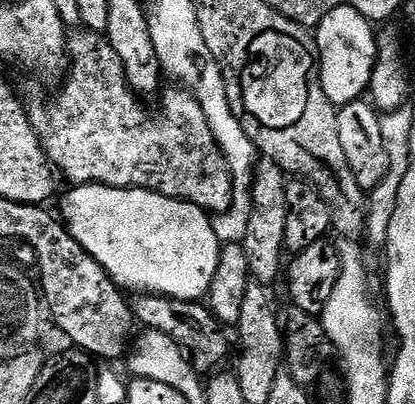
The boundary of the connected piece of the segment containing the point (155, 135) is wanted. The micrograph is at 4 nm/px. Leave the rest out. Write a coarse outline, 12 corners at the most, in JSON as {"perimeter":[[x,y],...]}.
{"perimeter":[[102,33],[68,37],[71,71],[30,103],[73,186],[146,188],[210,214],[227,158],[192,91],[160,120]]}

